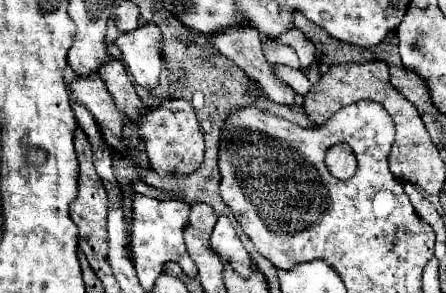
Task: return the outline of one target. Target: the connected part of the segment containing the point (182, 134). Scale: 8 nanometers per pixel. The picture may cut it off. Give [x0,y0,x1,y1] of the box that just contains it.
[100,59,204,177]

